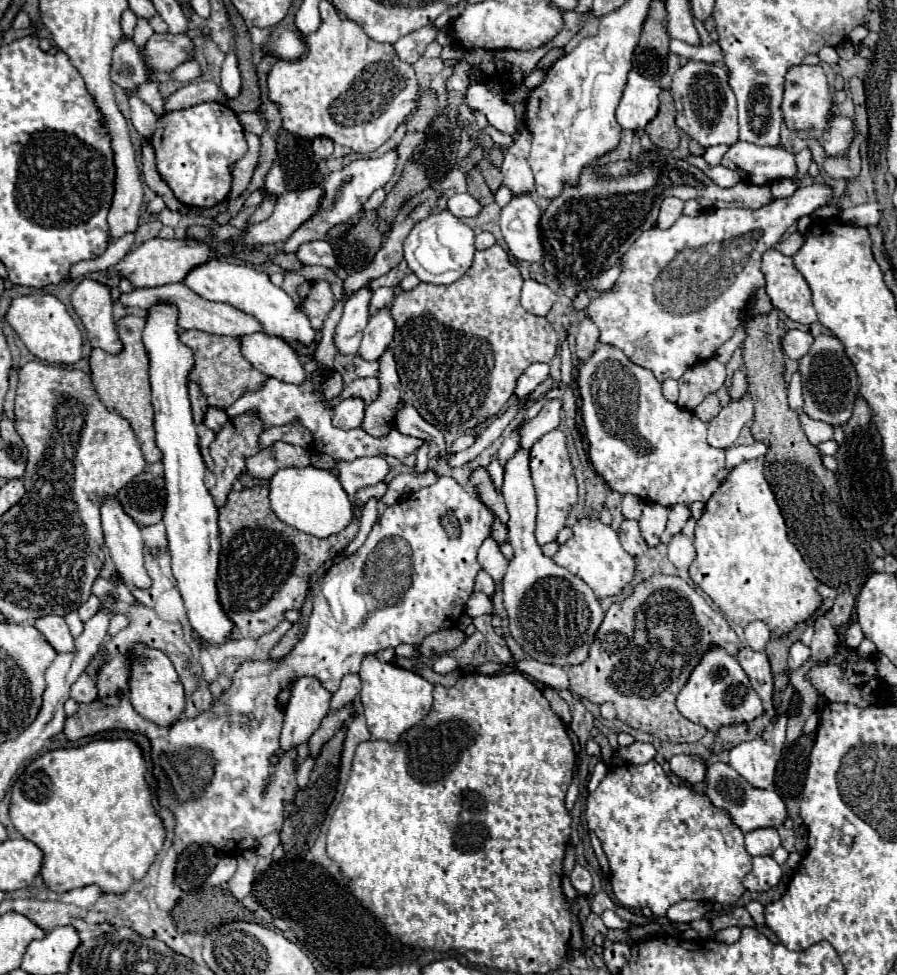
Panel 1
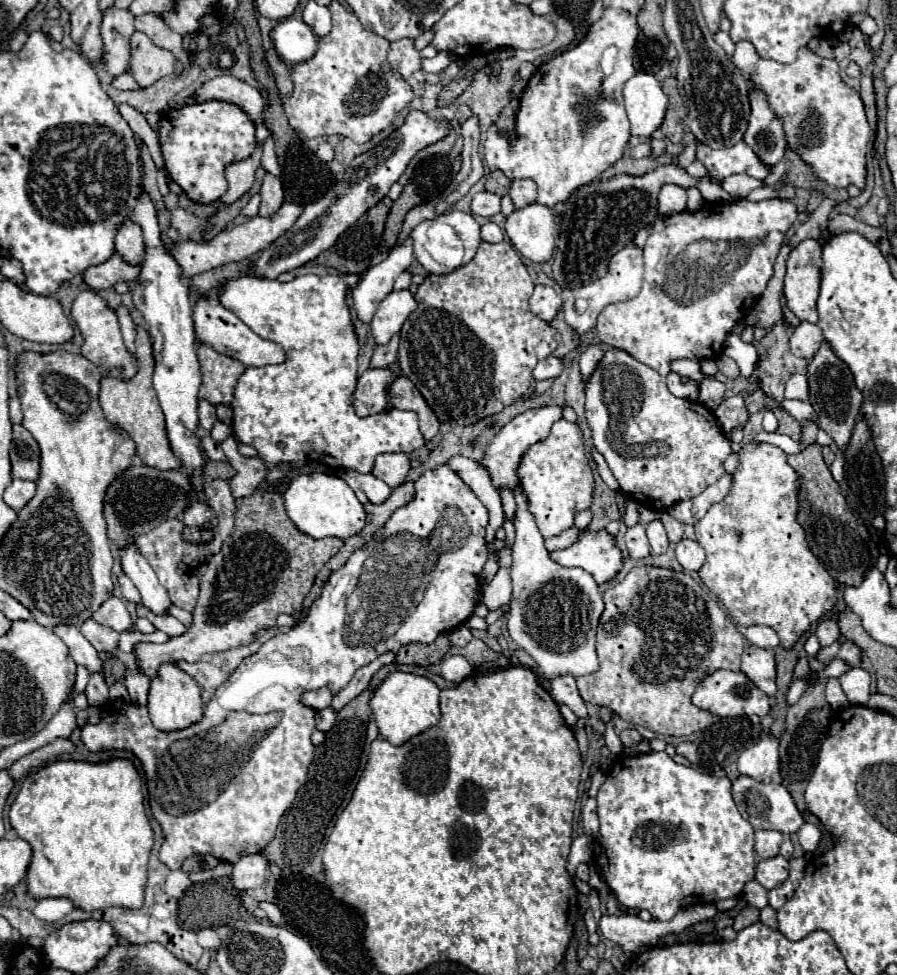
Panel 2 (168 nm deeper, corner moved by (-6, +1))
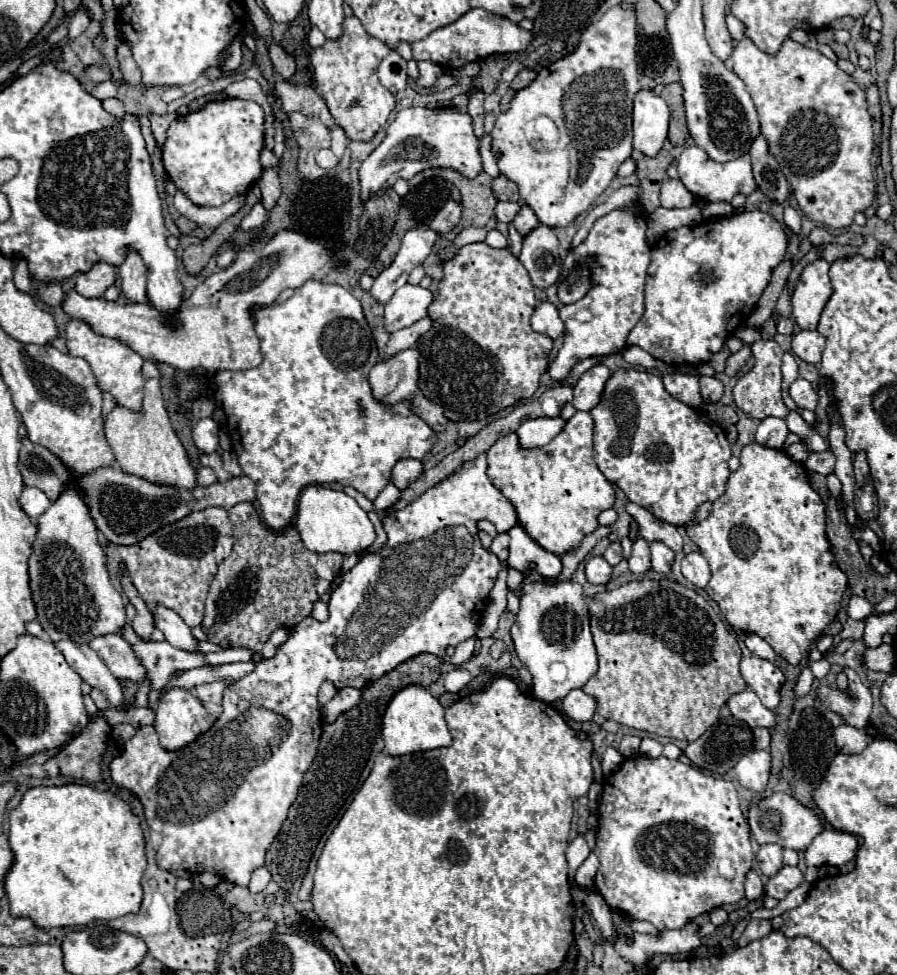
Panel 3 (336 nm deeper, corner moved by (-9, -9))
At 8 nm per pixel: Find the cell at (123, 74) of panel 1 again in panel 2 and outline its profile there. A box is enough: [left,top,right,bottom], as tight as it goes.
[102,9,136,77]

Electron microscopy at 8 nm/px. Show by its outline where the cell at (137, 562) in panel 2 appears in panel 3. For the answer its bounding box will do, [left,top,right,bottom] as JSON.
[155,607,199,653]

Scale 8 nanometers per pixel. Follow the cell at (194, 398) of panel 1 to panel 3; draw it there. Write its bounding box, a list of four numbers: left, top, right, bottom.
[193,419,219,453]

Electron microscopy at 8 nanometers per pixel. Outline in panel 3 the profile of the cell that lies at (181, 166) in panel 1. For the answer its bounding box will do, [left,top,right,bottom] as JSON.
[163,101,265,207]

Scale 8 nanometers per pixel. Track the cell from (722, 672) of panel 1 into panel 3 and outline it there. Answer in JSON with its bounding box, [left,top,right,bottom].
[727,689,775,729]

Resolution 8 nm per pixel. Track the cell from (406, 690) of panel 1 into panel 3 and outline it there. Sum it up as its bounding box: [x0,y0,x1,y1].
[383,685,451,755]

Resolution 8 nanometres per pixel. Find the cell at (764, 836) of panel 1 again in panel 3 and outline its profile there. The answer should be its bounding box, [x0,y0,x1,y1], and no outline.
[757,845,783,877]

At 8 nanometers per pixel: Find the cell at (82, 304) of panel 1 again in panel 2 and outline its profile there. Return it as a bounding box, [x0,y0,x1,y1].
[72,289,136,379]

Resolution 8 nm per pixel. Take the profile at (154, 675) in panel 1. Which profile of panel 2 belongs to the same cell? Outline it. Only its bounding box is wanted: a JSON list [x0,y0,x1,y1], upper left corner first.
[148,665,202,731]

